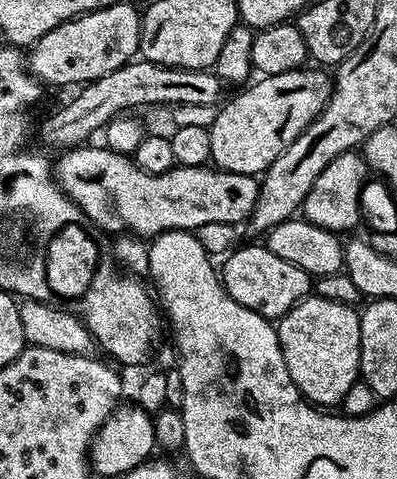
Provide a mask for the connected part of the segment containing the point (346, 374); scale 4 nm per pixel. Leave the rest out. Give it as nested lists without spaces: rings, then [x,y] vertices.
[[[310,294],[276,321],[275,327],[283,350],[283,362],[287,362],[287,374],[291,374],[291,382],[295,382],[302,397],[314,406],[340,405],[347,390],[359,380],[361,371],[358,309],[351,304],[327,302],[327,298]]]

